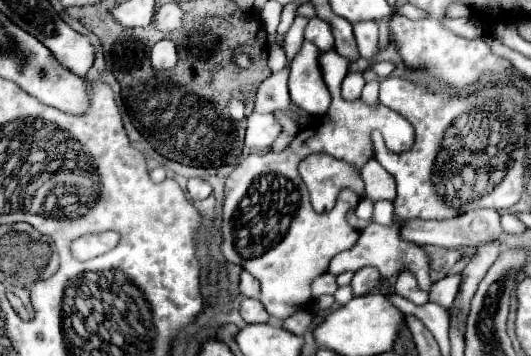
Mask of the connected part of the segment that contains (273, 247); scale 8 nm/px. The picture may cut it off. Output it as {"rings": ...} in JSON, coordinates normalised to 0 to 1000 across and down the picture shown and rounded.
{"rings":[[[621,138],[614,149],[603,149],[599,177],[603,177],[603,199],[610,211],[610,233],[625,267],[625,295],[621,295],[618,317],[603,334],[603,346],[565,362],[565,374],[550,390],[550,402],[535,424],[527,424],[527,430],[520,430],[520,424],[475,430],[463,447],[448,452],[441,463],[441,480],[426,497],[426,525],[422,525],[414,705],[418,705],[426,733],[460,750],[490,789],[490,846],[493,846],[497,868],[520,896],[539,896],[550,879],[573,868],[588,846],[588,834],[584,834],[588,784],[614,767],[621,728],[652,699],[663,699],[678,666],[678,649],[655,626],[655,593],[674,576],[674,548],[663,537],[644,537],[637,565],[633,565],[633,581],[621,598],[595,598],[580,565],[584,559],[580,537],[561,492],[561,458],[584,430],[618,430],[625,441],[637,441],[637,447],[648,447],[655,458],[682,469],[693,447],[704,441],[706,424],[701,413],[701,396],[697,396],[701,362],[719,368],[727,413],[734,424],[753,430],[753,424],[772,419],[772,407],[780,402],[780,357],[753,317],[742,317],[738,306],[727,306],[716,289],[693,295],[682,278],[652,284],[644,272],[640,239],[644,239],[644,222],[652,216],[655,188],[659,188],[655,160],[637,154],[633,138]]]}

